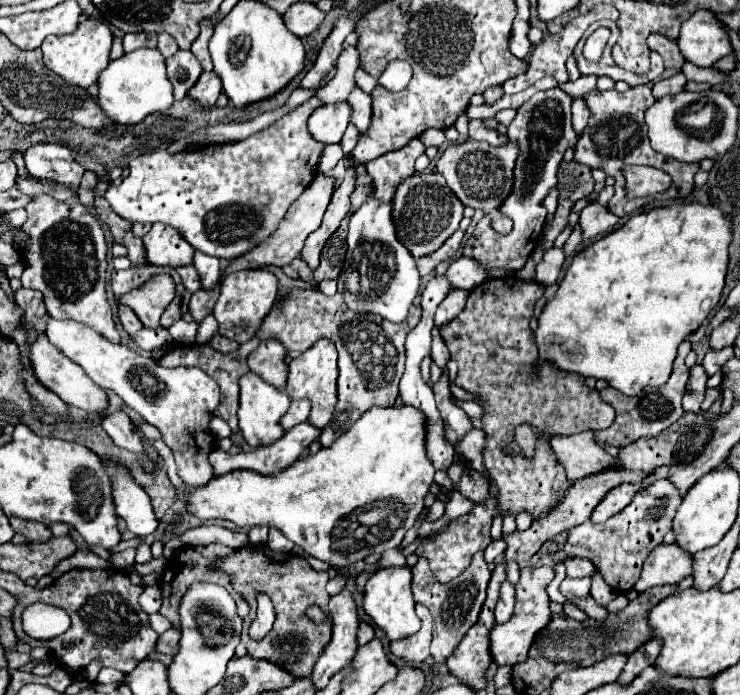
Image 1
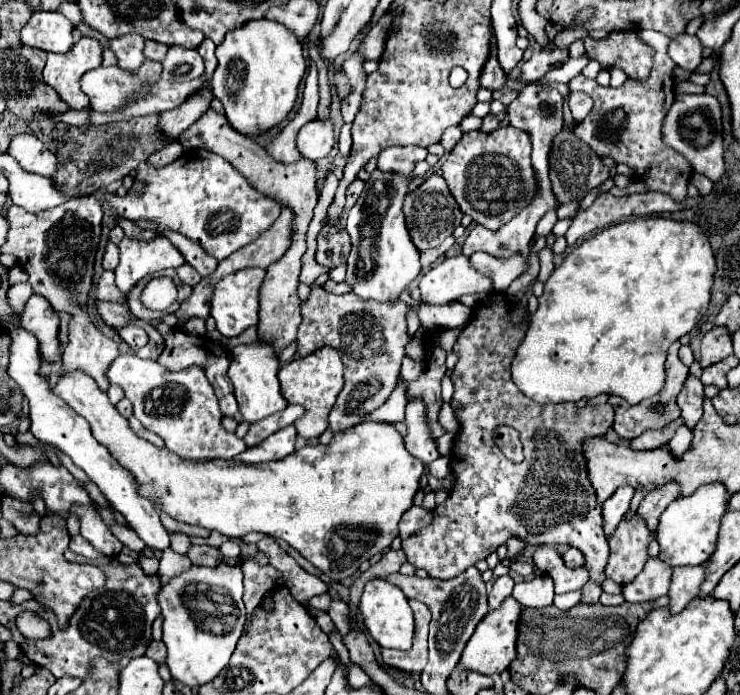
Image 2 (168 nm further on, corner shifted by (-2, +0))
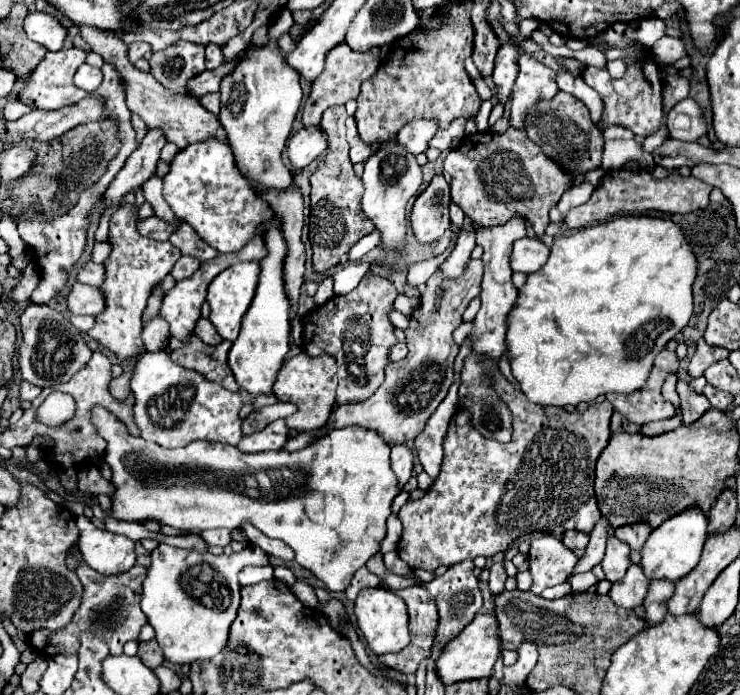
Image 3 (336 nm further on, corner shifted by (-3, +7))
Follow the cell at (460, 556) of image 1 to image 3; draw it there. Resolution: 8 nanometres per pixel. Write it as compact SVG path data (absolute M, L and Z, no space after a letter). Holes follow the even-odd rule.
M483 360L483 368L493 380L493 390L513 414L513 440L509 444L501 444L481 436L473 428L469 408L459 408L449 424L449 432L443 442L445 456L439 478L421 500L409 500L399 512L399 518L403 522L403 536L397 554L411 568L423 568L433 572L437 566L449 568L477 556L491 558L497 552L505 552L521 536L533 532L563 536L563 532L579 530L589 534L601 518L593 492L593 472L601 450L611 438L609 420L613 414L613 406L605 400L601 404L589 406L585 412L567 412L565 408L541 408L539 404L531 404L527 396L501 374L499 366L493 360Z

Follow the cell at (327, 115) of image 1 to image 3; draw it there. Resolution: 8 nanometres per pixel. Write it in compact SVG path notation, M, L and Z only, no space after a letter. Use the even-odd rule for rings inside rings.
M307 126L289 138L287 154L291 164L301 170L327 150L327 136L321 126Z

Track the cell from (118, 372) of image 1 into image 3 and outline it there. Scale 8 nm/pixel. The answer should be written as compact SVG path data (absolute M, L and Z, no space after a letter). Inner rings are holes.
M163 350L145 352L137 360L131 390L135 396L135 424L141 428L141 438L157 442L163 448L179 448L195 440L237 446L243 436L239 418L241 396L205 380L199 372L181 368Z

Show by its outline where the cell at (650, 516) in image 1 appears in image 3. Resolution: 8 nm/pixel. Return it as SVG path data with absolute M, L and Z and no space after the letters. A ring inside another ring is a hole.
M611 536L607 540L607 552L605 552L605 558L603 558L601 566L603 566L605 578L609 582L617 582L625 576L627 568L631 566L629 554L631 554L631 548L625 542L621 542L619 538Z

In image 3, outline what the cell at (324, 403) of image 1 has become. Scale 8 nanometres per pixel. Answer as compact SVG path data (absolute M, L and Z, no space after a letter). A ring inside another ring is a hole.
M301 352L283 362L283 368L279 370L273 392L281 402L297 404L297 412L287 418L287 426L299 432L307 432L307 430L317 430L327 424L331 410L335 406L335 388L337 388L337 362L333 360L333 356L313 358Z

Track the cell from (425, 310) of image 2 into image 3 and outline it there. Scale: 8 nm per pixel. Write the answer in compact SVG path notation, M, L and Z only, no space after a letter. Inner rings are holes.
M399 294L395 298L395 308L399 312L403 312L405 316L411 316L411 312L413 312L413 308L417 308L417 304L419 304L419 298L409 298L405 294Z

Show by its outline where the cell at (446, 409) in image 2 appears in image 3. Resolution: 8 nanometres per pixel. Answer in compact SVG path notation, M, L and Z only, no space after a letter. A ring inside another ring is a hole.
M468 336L460 346L459 353L454 361L454 382L449 388L445 400L439 404L435 414L429 418L425 430L415 438L415 450L419 456L419 462L423 464L425 472L437 480L441 472L441 460L443 460L443 438L447 434L447 426L451 416L457 412L459 406L458 388L461 383L461 370L466 356L471 352L471 337Z

